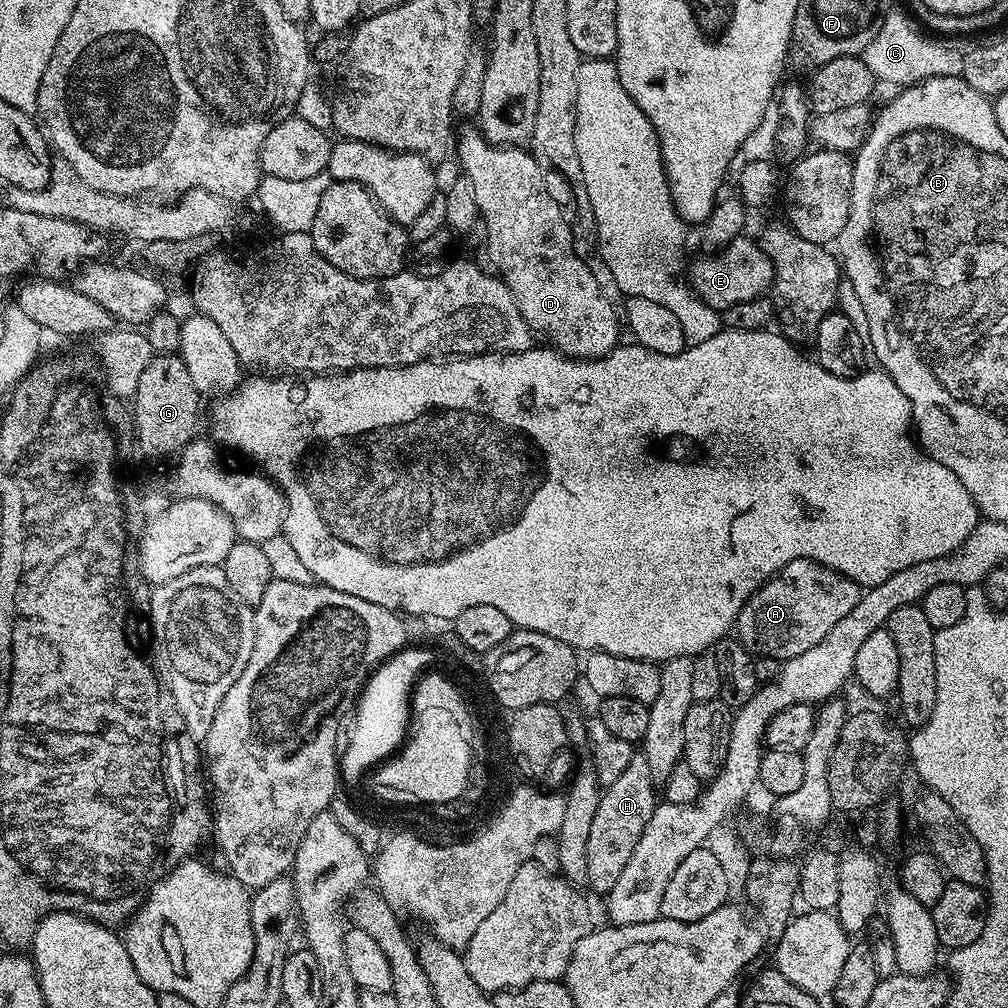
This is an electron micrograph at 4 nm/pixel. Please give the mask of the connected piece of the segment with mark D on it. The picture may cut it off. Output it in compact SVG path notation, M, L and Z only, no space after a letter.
M472 126L472 128L464 128L461 130L459 129L458 132L458 139L455 141L454 144L454 156L457 156L458 159L460 159L460 168L466 174L466 179L468 181L468 184L472 189L474 190L474 202L478 202L478 210L480 211L480 219L484 220L486 222L486 230L488 231L488 253L490 254L490 258L495 262L496 264L496 272L499 273L499 275L502 277L504 284L506 287L510 290L510 294L514 294L514 302L518 302L518 310L522 310L522 318L526 318L526 322L529 324L530 327L532 327L533 333L539 334L540 332L542 335L545 336L547 343L551 345L555 351L560 352L563 354L563 356L570 356L573 360L599 360L600 357L604 356L608 352L612 351L613 348L617 347L618 341L621 339L620 336L620 326L622 330L622 324L620 321L620 324L618 321L616 321L616 312L614 309L612 309L613 301L609 299L609 297L604 296L602 294L602 290L598 290L598 282L594 282L594 274L590 274L590 270L586 266L586 262L582 262L582 258L578 258L578 254L574 250L574 246L572 245L572 226L569 220L569 217L566 215L565 209L564 212L562 209L560 209L560 204L558 201L555 200L554 197L552 197L552 192L550 189L548 189L548 184L546 181L544 181L544 176L546 176L545 169L542 169L538 166L538 162L533 158L531 151L525 150L523 147L520 146L494 146L491 144L488 139L484 136L483 132L480 131L479 127Z

